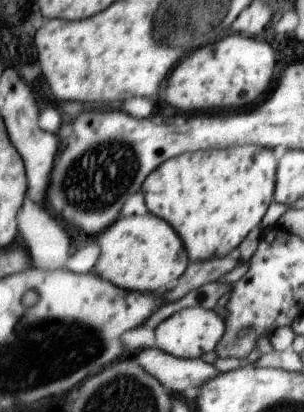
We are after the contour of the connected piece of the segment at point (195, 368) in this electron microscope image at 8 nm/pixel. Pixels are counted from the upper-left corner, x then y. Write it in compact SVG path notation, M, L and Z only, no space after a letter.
M157 347L143 348L136 354L141 368L169 392L183 392L185 388L201 388L203 382L219 374L215 367L199 358L173 358Z

